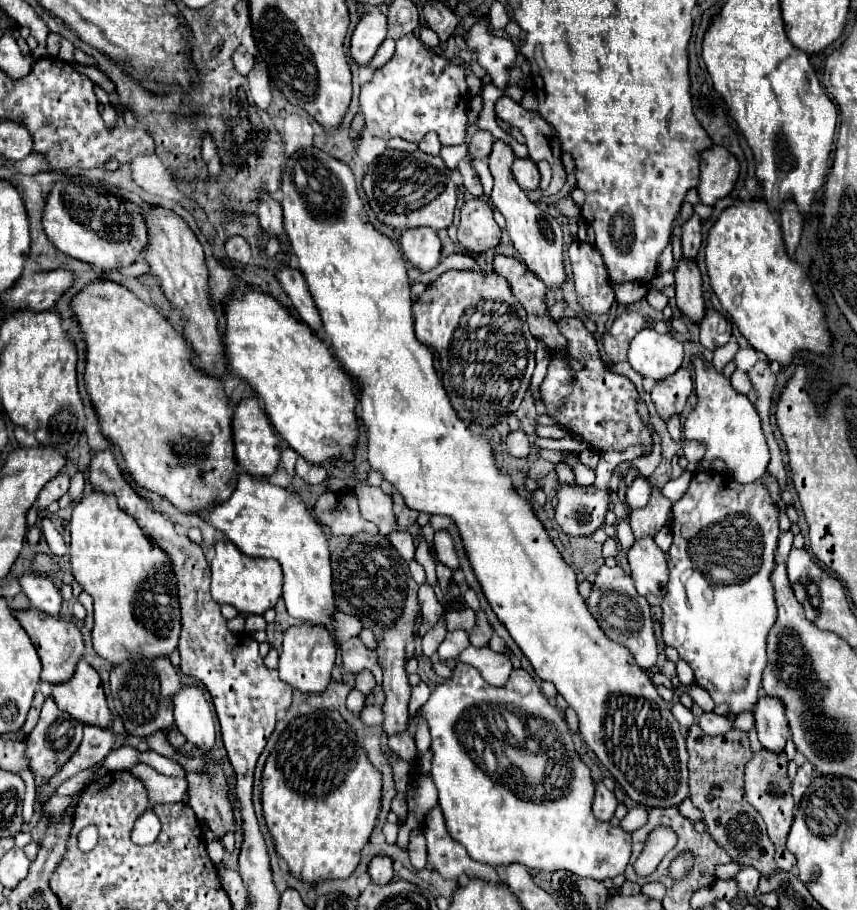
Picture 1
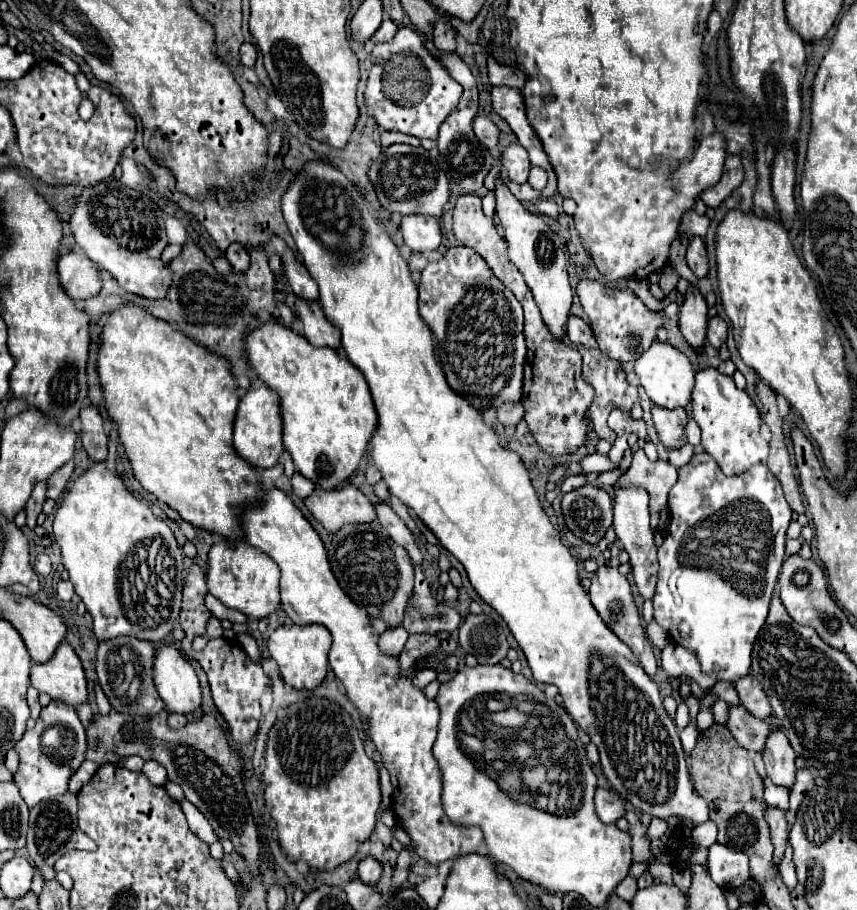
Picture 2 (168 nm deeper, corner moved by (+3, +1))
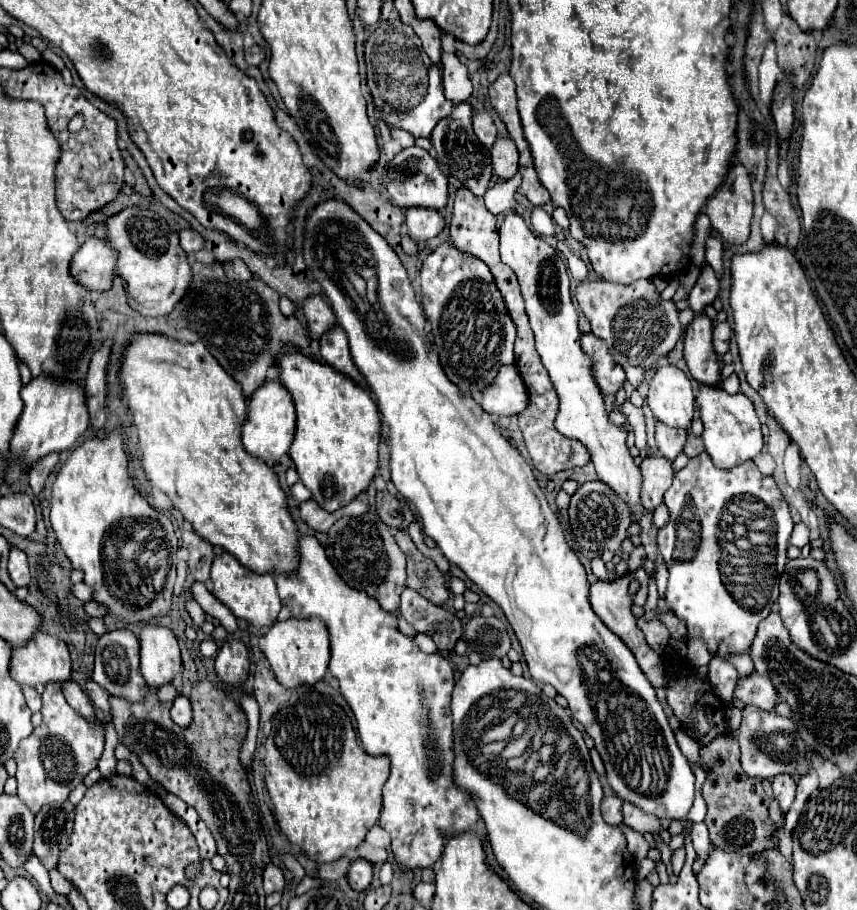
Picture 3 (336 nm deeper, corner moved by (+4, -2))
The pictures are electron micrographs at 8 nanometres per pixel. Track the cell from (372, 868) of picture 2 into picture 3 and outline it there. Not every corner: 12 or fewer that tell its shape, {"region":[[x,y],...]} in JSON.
{"region":[[357,858],[349,866],[349,886],[357,892],[369,888],[373,866]]}

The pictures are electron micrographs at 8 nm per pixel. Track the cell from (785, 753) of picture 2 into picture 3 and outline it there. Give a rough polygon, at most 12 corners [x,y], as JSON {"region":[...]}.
{"region":[[787,774],[773,778],[773,798],[781,812],[793,804],[795,780]]}

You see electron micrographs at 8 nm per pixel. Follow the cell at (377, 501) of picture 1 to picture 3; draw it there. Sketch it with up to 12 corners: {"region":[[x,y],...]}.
{"region":[[405,532],[393,536],[407,556],[405,586],[437,606],[451,598],[445,574]]}

